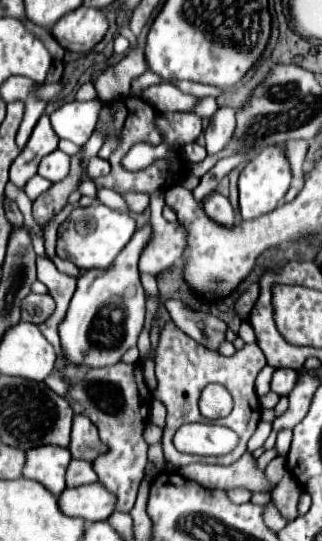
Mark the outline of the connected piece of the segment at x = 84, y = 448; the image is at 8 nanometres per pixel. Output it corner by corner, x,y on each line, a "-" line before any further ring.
80,413
74,415
72,441
70,441
68,449
74,459
84,459
84,461
94,461
94,457
98,457
104,451
96,425

